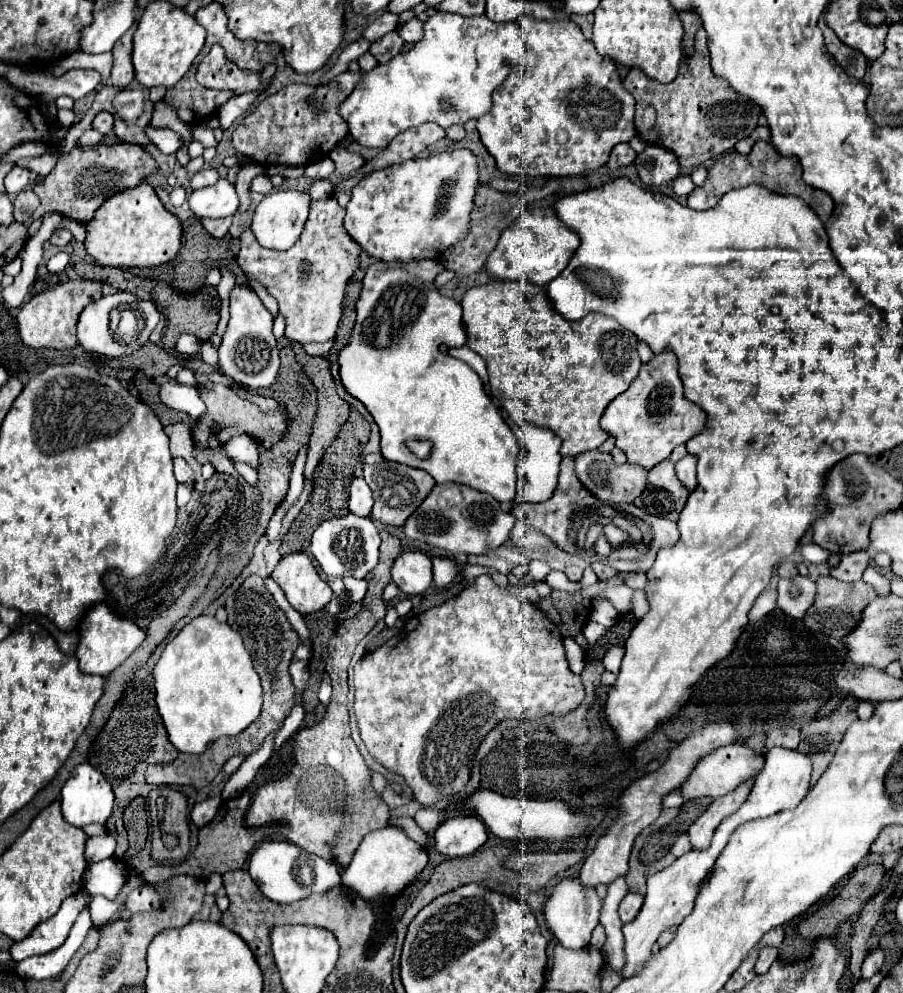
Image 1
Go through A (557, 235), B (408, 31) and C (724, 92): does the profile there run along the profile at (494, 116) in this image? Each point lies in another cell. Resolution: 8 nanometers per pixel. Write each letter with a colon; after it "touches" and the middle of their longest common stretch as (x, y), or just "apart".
A: apart
B: apart
C: touches (635, 104)

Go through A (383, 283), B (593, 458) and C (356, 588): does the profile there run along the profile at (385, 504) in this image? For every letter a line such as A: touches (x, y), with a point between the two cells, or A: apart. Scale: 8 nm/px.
A: touches (413, 467)
B: apart
C: apart

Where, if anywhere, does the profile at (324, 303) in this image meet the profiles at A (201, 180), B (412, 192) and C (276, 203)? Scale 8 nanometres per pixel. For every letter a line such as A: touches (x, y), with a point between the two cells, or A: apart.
A: apart
B: touches (347, 232)
C: touches (287, 248)

